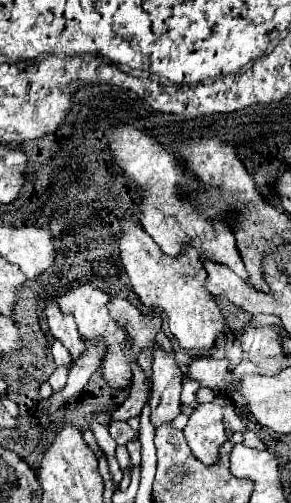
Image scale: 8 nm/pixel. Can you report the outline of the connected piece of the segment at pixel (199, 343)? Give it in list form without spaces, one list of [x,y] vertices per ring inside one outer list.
[[[128,223],[120,235],[120,265],[126,271],[134,293],[152,309],[168,317],[168,329],[184,349],[208,349],[218,335],[226,333],[226,321],[204,287],[204,267],[200,265],[198,251],[192,245],[184,247],[182,255],[166,255],[152,237],[138,225]]]

